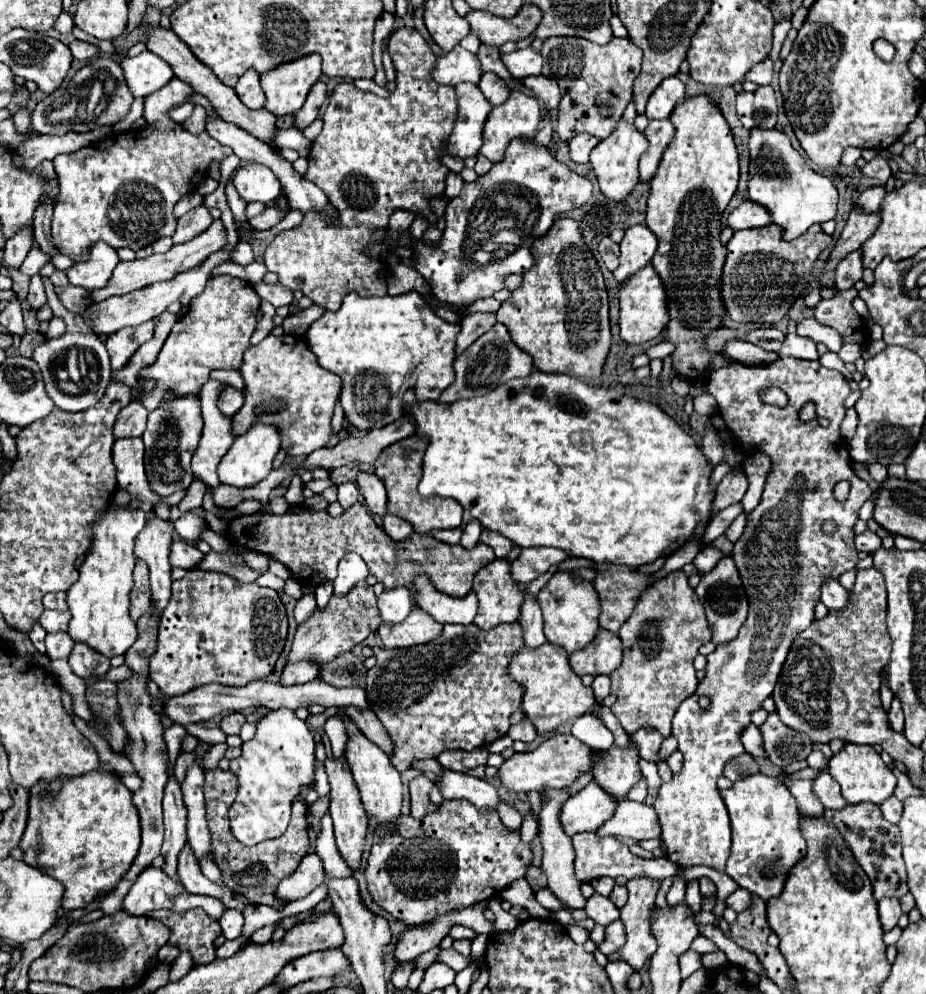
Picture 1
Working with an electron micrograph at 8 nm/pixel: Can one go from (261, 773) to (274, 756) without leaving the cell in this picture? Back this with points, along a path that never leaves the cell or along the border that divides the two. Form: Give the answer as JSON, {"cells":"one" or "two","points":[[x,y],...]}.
{"cells":"one","points":[[267,764]]}

